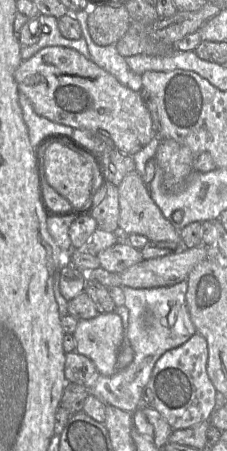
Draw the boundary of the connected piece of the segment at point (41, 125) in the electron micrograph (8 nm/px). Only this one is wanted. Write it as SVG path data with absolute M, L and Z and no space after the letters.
M19 91L19 104L22 109L23 119L27 125L29 140L34 147L45 135L52 132L64 132L72 134L74 128L37 114L28 97Z

